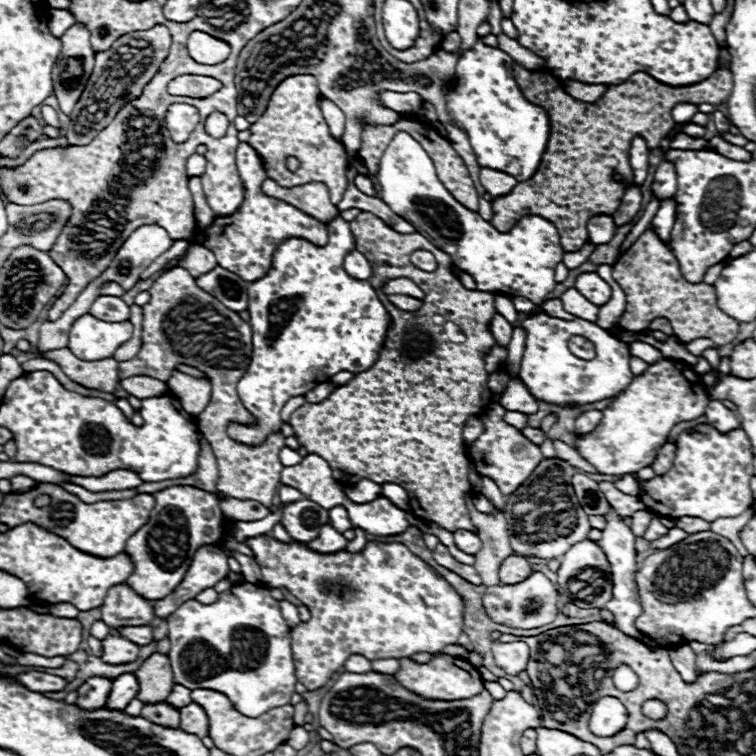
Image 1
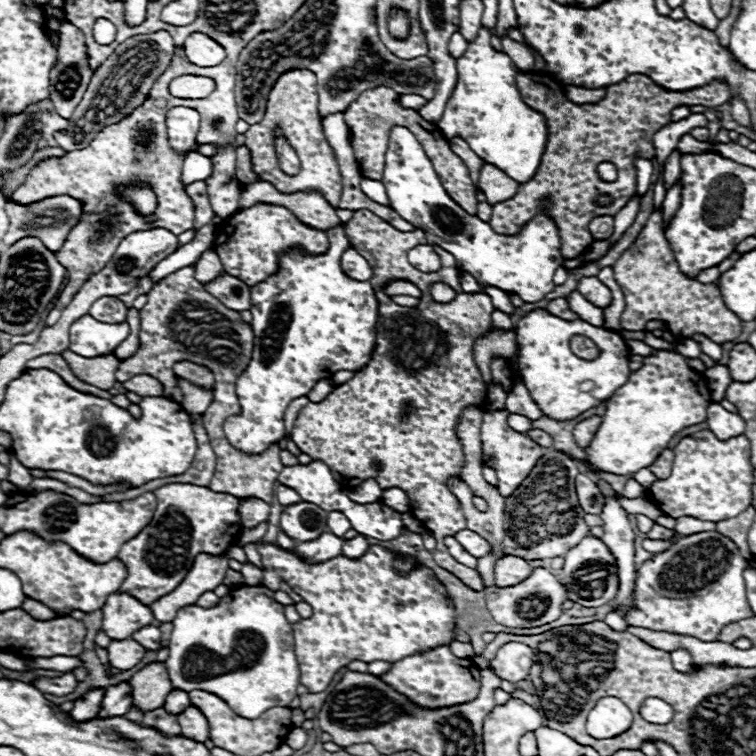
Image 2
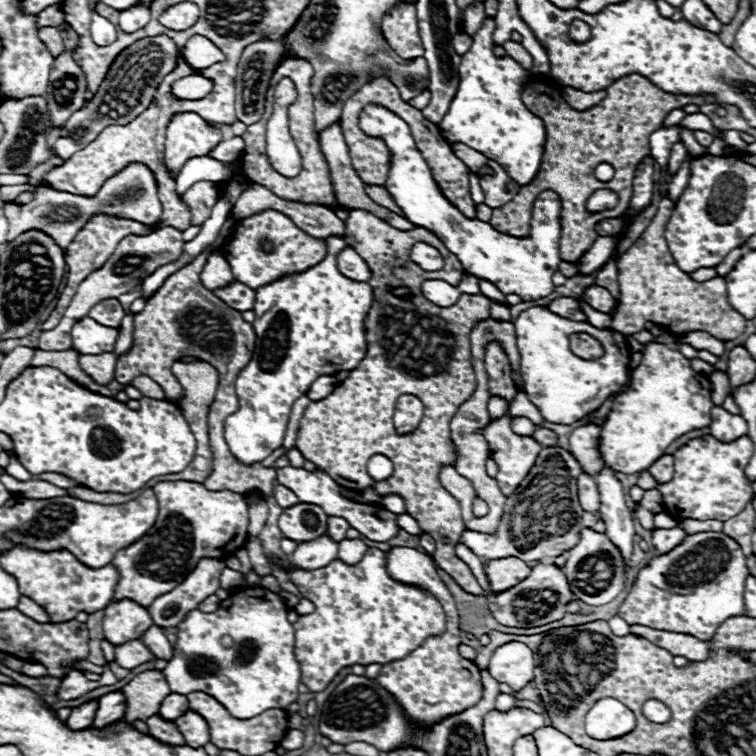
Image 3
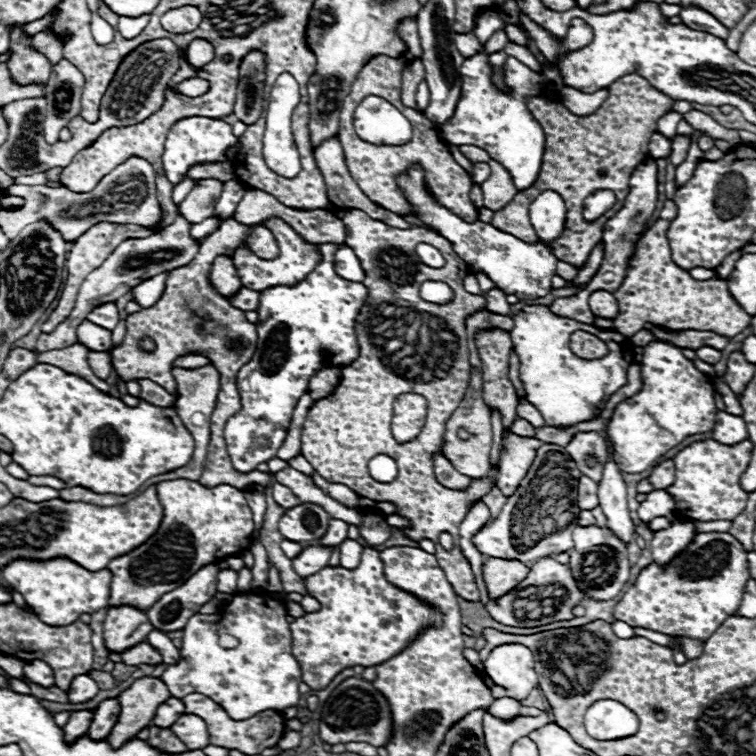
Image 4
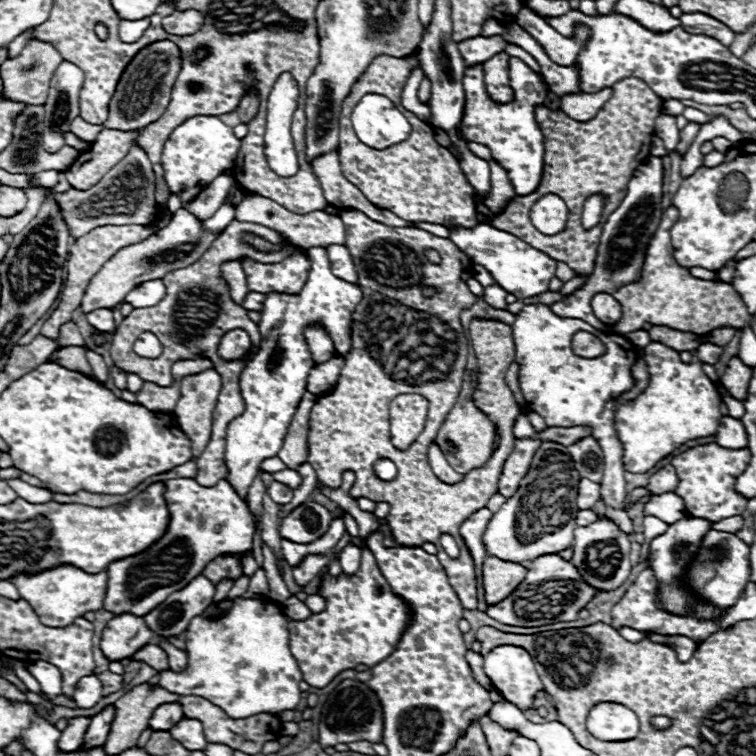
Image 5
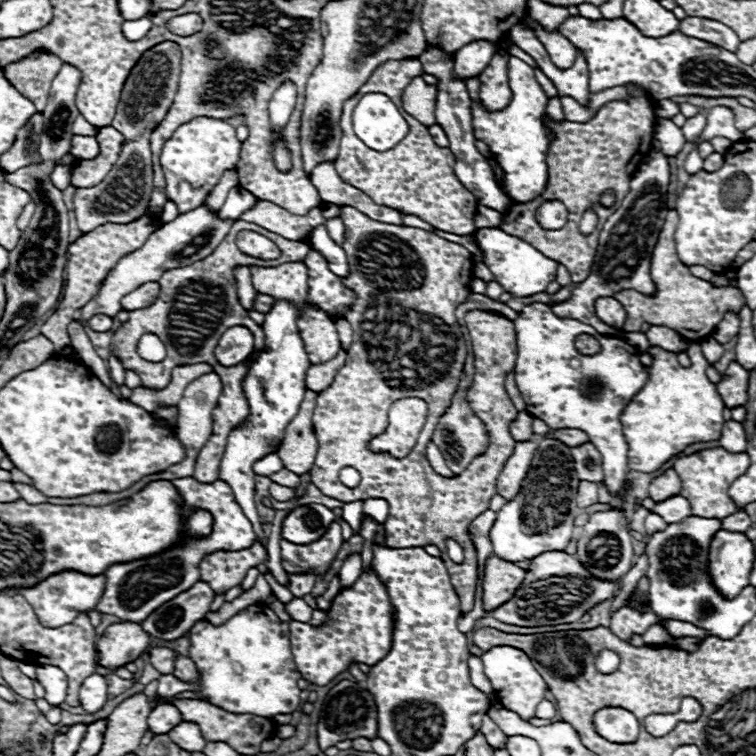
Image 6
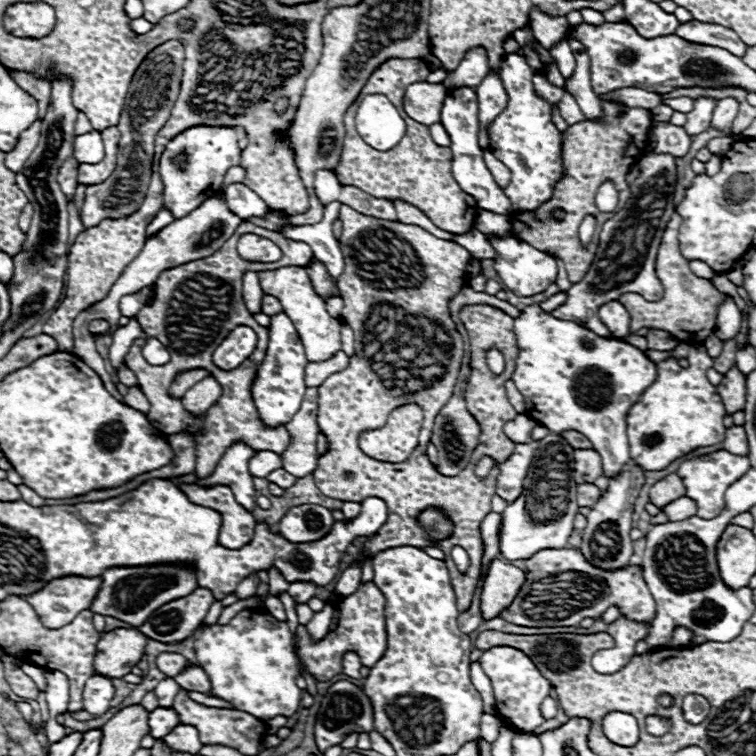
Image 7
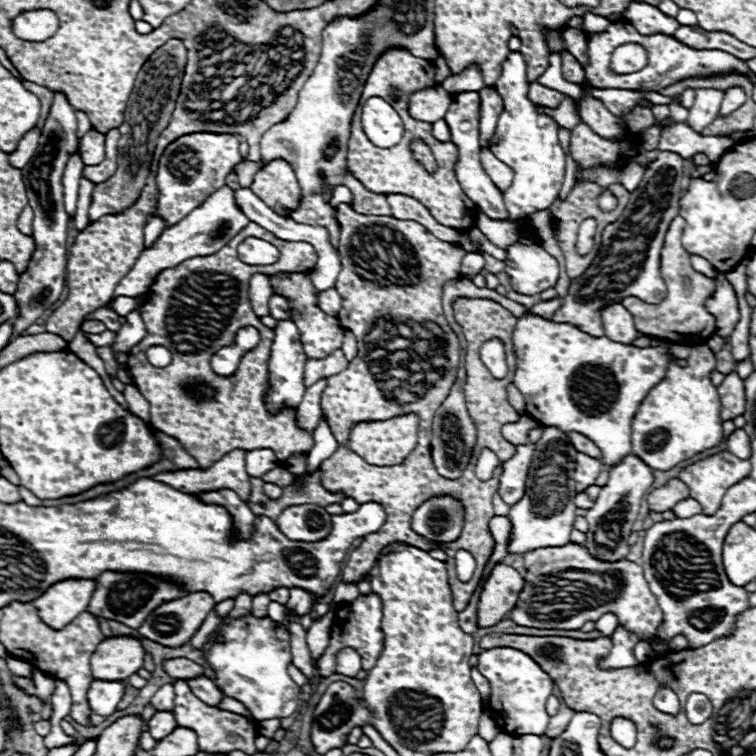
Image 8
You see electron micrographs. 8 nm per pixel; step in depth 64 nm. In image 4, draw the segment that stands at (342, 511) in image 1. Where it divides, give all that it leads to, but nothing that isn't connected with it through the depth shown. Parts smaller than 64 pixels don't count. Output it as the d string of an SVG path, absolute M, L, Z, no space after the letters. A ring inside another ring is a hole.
M330 518L328 532L326 532L326 536L320 538L320 542L326 544L326 546L336 546L336 544L340 544L340 542L346 540L346 530L348 530L348 524L344 520Z

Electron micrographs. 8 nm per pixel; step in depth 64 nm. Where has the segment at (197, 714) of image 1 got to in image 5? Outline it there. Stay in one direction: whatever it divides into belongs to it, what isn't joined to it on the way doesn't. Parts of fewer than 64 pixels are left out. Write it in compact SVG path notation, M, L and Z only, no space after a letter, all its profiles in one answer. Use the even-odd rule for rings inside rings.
M182 718L174 728L170 728L170 734L188 750L204 750L208 744L204 736L204 726L200 720Z

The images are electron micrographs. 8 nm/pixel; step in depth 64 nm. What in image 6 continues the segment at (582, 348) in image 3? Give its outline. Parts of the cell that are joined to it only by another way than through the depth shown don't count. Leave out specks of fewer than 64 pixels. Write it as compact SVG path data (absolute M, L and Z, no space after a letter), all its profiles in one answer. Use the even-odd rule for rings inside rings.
M588 334L578 336L578 338L576 338L576 346L578 346L578 350L580 350L582 354L596 354L596 352L600 350L598 340L592 338L592 336L588 336Z

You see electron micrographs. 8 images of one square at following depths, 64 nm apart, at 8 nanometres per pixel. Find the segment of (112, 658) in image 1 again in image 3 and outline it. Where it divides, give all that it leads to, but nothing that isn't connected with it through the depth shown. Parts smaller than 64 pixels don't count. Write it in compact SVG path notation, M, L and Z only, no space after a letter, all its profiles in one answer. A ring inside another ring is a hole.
M130 640L126 644L114 646L114 662L126 670L132 670L144 662L154 658L154 654L140 642L140 640Z

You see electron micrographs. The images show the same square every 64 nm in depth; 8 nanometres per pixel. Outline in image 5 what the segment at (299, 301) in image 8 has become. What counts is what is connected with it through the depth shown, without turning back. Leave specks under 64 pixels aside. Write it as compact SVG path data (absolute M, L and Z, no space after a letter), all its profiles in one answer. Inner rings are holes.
M280 234L280 240L292 248L292 254L278 264L260 264L250 258L242 258L240 264L246 274L246 284L254 292L288 292L298 294L306 284L310 272L310 258L304 248L294 246ZM310 326L306 330L306 340L308 340L308 346L312 350L312 358L316 364L320 362L326 362L334 356L334 346L332 346L332 340L326 336L326 332L322 328L316 328L316 326Z

